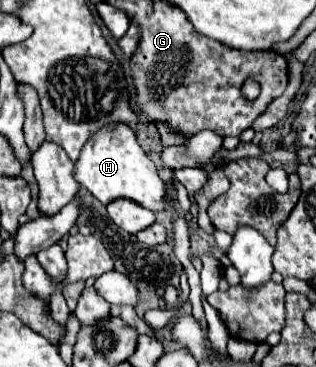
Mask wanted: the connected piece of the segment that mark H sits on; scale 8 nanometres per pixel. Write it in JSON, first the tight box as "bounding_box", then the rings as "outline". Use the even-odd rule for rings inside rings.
{"bounding_box":[76,123,166,213],"outline":[[[118,123],[110,131],[96,133],[82,149],[76,161],[76,179],[84,185],[100,203],[108,205],[116,199],[130,199],[154,213],[166,209],[166,183],[160,179],[156,165],[148,159],[136,141],[136,135],[128,125]]]}

